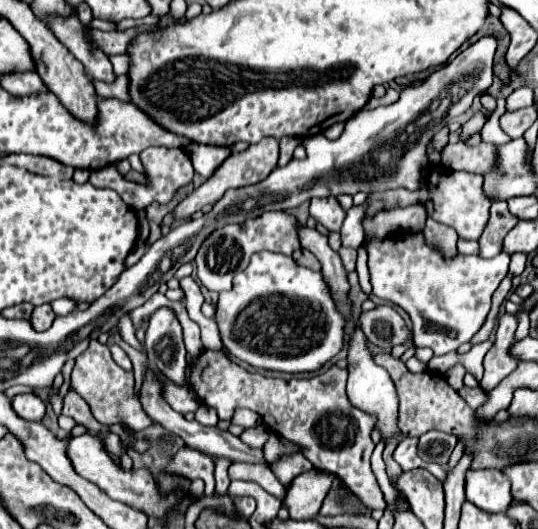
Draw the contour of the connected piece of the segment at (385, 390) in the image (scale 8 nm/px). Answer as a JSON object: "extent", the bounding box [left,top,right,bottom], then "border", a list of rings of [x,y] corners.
{"extent":[346,328,402,442],"border":[[[352,328],[350,338],[348,338],[348,384],[346,384],[346,394],[348,400],[368,412],[370,416],[376,416],[376,430],[382,434],[382,442],[388,442],[392,438],[402,438],[402,432],[398,428],[398,396],[396,396],[396,386],[392,384],[392,378],[384,368],[380,368],[368,350],[368,340],[360,328]]]}

